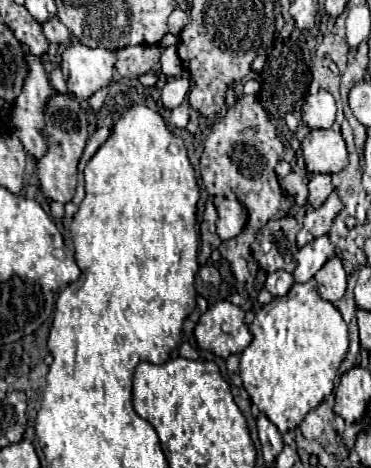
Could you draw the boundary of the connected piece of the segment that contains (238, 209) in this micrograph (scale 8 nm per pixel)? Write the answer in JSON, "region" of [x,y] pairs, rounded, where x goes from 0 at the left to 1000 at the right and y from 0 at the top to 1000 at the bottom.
{"region":[[[606,425],[601,434],[590,434],[585,455],[590,455],[585,502],[596,506],[596,515],[639,506],[650,498],[655,481],[666,476],[666,447],[639,425],[628,425],[628,429]]]}

